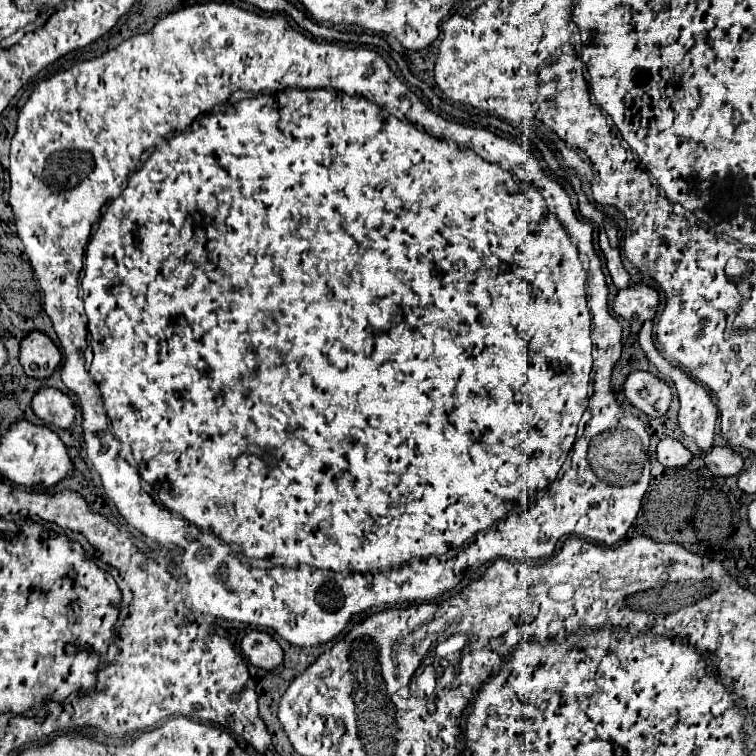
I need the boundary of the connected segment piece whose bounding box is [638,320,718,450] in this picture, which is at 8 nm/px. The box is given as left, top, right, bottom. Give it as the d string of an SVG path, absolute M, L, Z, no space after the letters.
M646 320L646 322L642 324L640 334L638 334L638 342L640 342L640 346L642 346L646 358L658 368L658 372L660 372L666 380L672 380L672 384L674 384L674 388L676 388L678 402L680 402L680 410L678 410L678 426L680 426L680 430L682 430L686 436L694 438L694 442L696 442L702 450L708 450L708 448L712 446L714 428L716 428L716 416L718 416L718 408L716 408L714 402L710 400L708 392L706 392L700 384L696 384L684 370L676 368L674 364L670 364L668 360L664 360L664 358L658 354L658 350L656 350L654 344L652 344L652 322L650 322L650 320Z

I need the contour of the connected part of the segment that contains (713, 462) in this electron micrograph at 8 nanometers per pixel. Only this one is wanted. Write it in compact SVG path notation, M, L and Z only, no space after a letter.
M712 446L704 456L706 468L714 476L734 476L742 470L742 458L738 452L726 446Z

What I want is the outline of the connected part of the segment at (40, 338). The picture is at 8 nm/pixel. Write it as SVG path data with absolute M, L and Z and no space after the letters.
M30 330L20 342L20 364L28 376L48 378L60 362L56 344L38 330Z

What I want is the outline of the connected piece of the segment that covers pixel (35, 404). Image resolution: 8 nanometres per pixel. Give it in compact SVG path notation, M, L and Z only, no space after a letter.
M40 386L32 398L32 410L48 426L70 428L74 424L74 414L76 414L74 404L68 394L56 388Z

